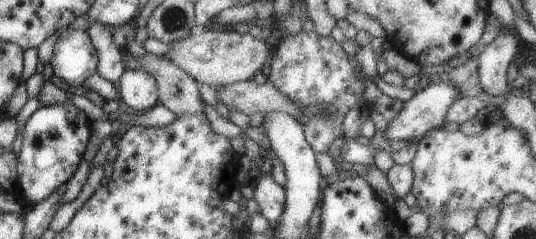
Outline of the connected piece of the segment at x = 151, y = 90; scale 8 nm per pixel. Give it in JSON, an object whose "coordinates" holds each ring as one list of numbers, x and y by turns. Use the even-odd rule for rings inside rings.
{"coordinates":[[126,70,117,83,120,102,141,113,158,103,155,78,142,70]]}

